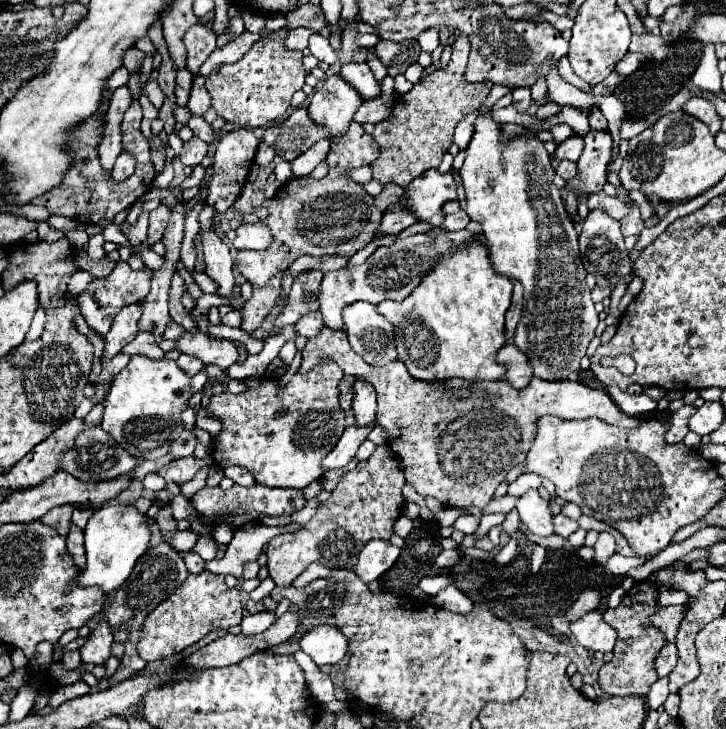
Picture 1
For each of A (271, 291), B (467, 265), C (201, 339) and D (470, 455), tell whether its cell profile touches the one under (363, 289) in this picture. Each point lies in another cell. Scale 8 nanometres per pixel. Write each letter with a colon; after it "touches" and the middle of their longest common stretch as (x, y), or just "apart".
A: apart
B: touches (429, 270)
C: apart
D: touches (334, 328)

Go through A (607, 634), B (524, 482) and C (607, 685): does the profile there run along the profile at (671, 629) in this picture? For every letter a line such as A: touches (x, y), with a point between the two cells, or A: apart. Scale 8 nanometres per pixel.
A: apart
B: apart
C: touches (656, 627)

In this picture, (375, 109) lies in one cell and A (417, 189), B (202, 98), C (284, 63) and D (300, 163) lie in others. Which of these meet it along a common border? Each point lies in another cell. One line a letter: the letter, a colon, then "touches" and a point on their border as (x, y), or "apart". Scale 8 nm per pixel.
A: apart
B: apart
C: apart
D: apart

